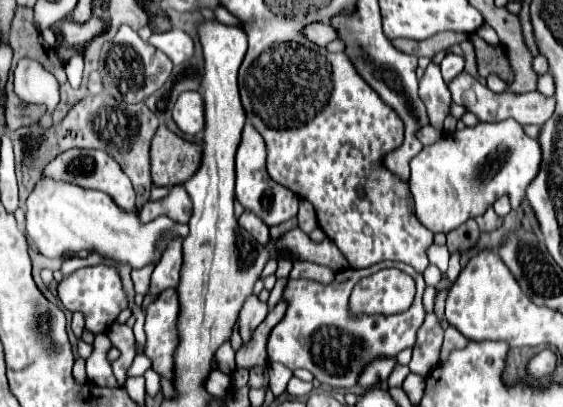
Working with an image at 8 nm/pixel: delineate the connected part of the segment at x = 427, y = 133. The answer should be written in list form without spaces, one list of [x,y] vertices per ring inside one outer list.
[[[426,125],[426,127],[420,127],[420,133],[416,133],[416,135],[418,135],[418,139],[420,139],[422,145],[430,145],[430,143],[436,141],[436,137],[442,135],[442,131],[434,129],[432,125]]]

